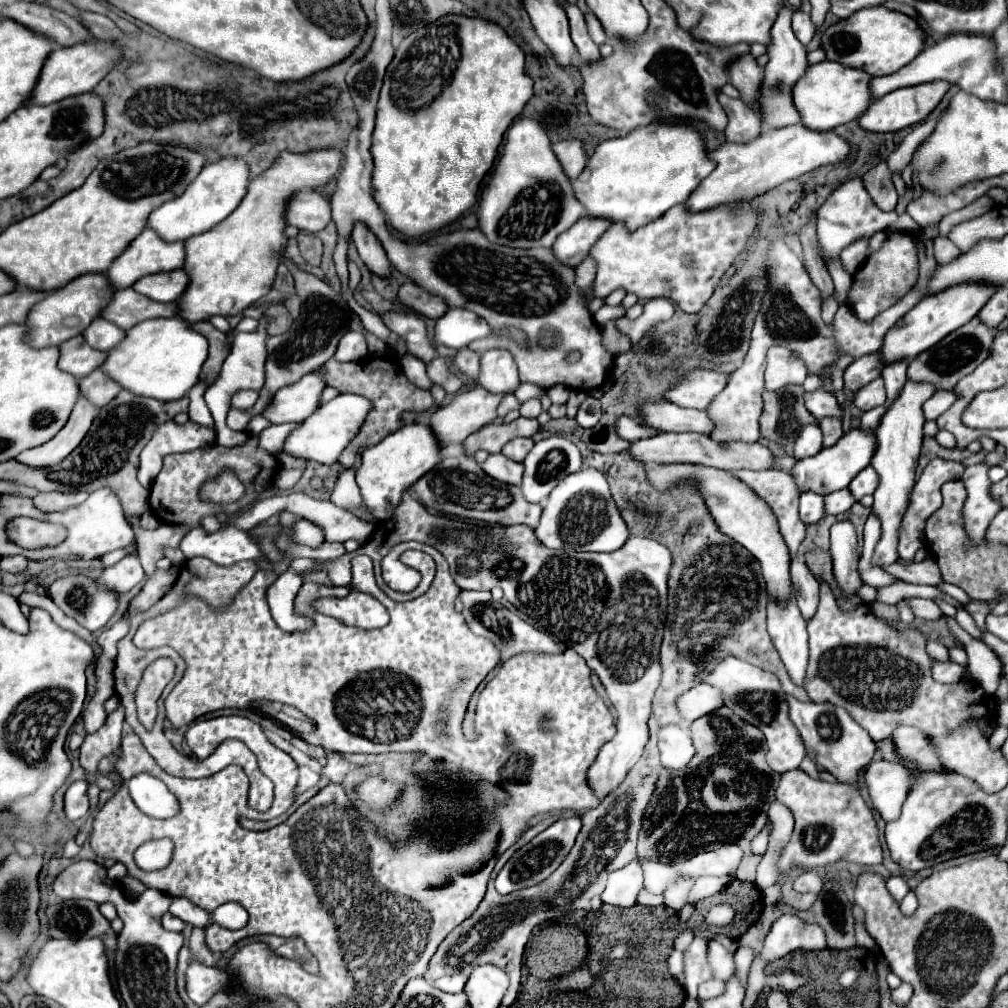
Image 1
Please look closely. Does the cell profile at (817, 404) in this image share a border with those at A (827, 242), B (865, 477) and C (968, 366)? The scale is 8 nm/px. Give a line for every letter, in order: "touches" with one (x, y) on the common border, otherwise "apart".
A: apart
B: apart
C: apart

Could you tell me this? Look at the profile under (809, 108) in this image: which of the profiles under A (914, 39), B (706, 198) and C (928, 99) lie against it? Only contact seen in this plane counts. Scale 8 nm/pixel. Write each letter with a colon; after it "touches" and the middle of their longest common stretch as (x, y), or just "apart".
A: touches (850, 66)
B: touches (816, 129)
C: touches (866, 109)

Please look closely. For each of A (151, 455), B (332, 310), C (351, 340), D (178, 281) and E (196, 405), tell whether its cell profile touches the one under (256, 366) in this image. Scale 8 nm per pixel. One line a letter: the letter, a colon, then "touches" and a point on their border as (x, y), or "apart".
A: touches (216, 434)
B: touches (264, 364)
C: apart
D: apart
E: touches (208, 407)

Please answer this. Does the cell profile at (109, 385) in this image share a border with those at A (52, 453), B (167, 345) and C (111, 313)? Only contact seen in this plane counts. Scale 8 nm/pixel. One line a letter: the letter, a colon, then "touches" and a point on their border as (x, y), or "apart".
A: touches (90, 401)
B: touches (112, 378)
C: apart

